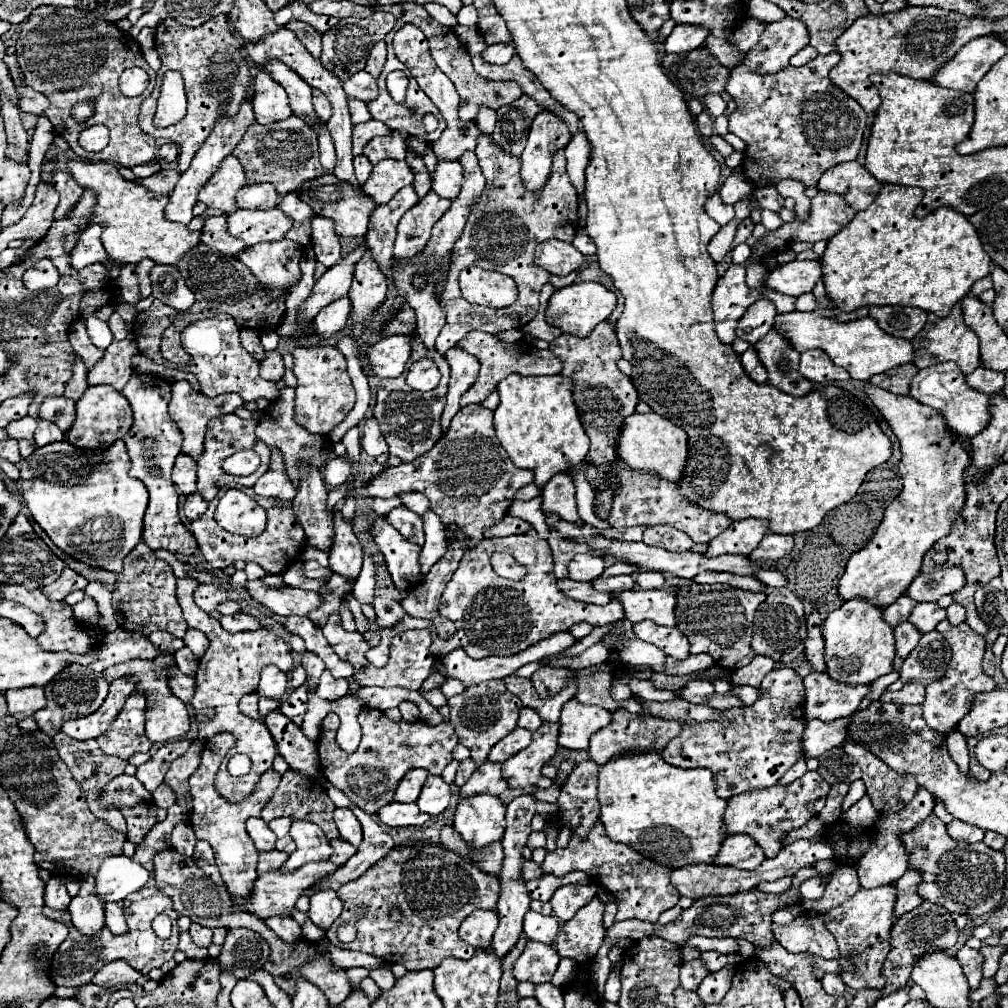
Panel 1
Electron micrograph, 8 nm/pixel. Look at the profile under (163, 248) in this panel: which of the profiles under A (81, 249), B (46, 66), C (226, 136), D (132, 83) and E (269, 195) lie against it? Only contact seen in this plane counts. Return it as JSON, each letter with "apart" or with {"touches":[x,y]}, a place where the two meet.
{"A":{"touches":[102,242]},"B":{"touches":[98,161]},"C":{"touches":[167,217]},"D":"apart","E":"apart"}

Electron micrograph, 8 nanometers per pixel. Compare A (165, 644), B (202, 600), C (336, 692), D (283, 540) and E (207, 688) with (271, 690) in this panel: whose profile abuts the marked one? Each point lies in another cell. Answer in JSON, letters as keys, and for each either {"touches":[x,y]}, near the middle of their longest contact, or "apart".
{"A":"apart","B":"apart","C":"apart","D":"apart","E":{"touches":[265,667]}}

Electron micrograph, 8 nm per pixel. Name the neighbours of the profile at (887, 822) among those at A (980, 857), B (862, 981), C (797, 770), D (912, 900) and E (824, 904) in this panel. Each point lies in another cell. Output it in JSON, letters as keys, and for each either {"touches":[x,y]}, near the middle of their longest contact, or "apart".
{"A":{"touches":[907,833]},"B":{"touches":[877,885]},"C":"apart","D":{"touches":[902,875]},"E":{"touches":[857,876]}}

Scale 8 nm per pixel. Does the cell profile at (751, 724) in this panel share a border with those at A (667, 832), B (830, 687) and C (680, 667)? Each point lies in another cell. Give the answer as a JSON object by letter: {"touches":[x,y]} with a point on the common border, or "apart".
{"A":{"touches":[696,767]},"B":{"touches":[803,699]},"C":"apart"}

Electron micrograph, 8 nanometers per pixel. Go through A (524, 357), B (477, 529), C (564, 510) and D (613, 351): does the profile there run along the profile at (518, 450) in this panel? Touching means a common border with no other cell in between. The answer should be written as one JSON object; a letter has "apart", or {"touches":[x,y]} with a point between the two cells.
{"A":{"touches":[524,375]},"B":{"touches":[506,450]},"C":{"touches":[552,476]},"D":{"touches":[577,413]}}

